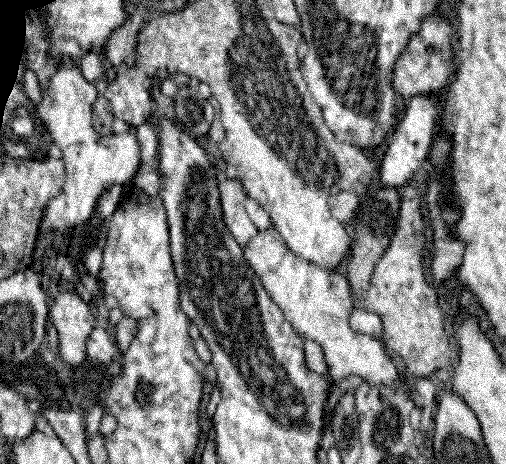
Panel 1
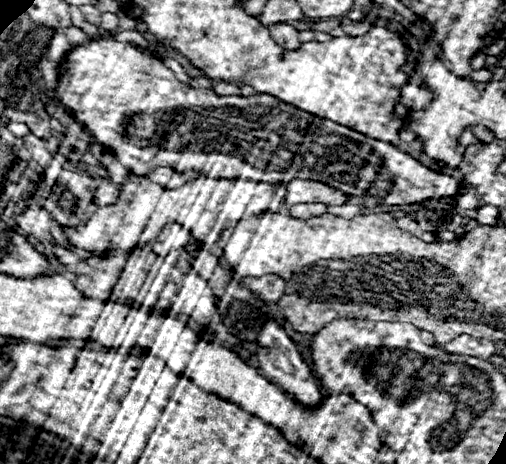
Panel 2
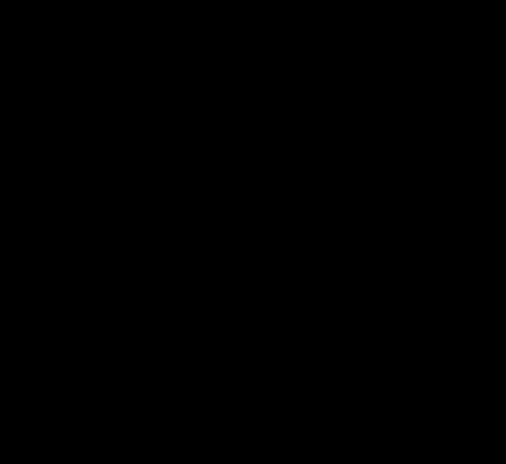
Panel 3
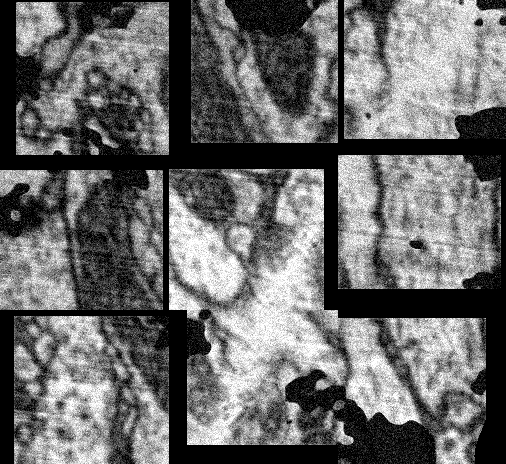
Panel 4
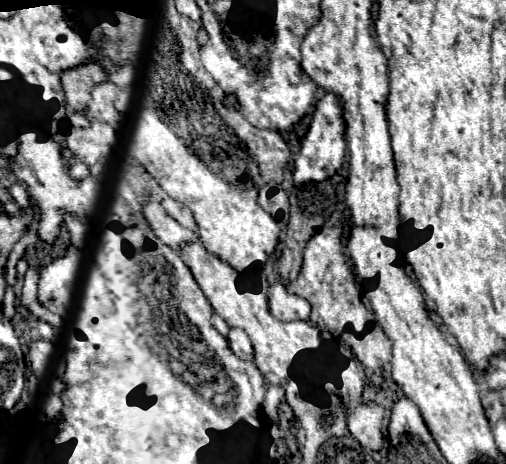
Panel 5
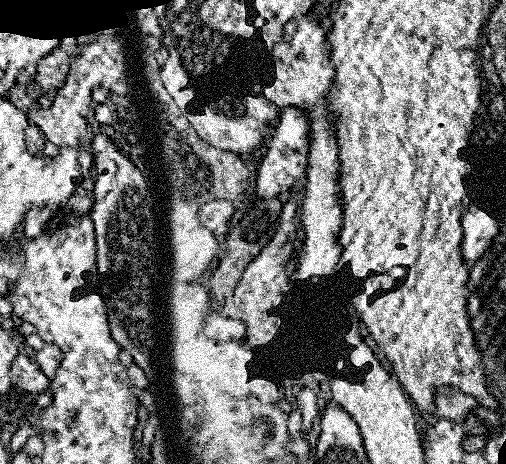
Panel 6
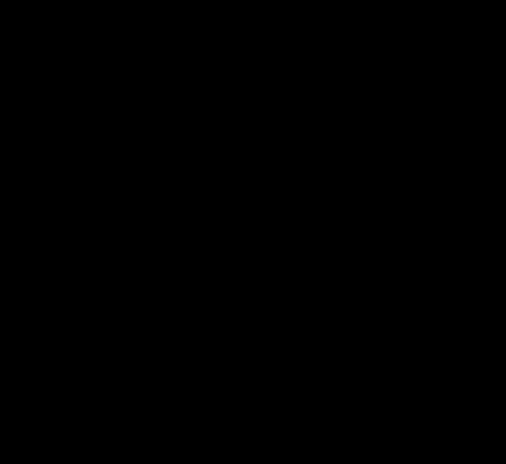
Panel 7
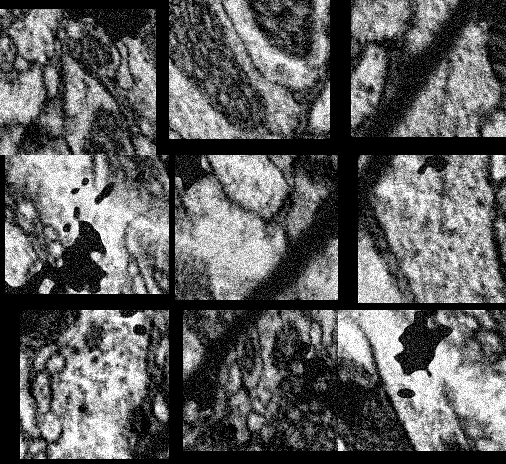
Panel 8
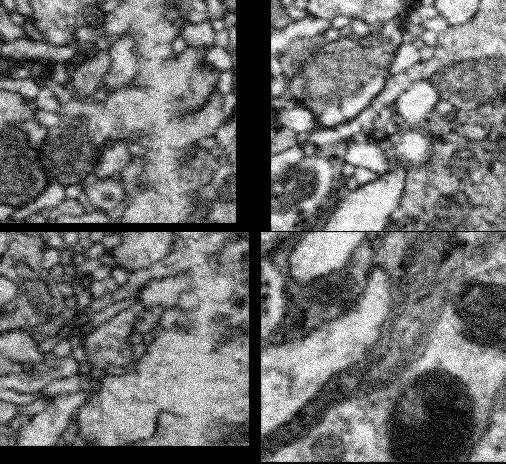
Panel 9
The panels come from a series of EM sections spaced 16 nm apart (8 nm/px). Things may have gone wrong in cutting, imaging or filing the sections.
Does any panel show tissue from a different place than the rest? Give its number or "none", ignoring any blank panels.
9

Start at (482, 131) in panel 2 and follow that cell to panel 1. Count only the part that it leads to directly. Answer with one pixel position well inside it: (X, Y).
(103, 111)

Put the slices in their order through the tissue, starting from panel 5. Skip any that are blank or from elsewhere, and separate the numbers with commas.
5, 2, 4, 6, 8, 1

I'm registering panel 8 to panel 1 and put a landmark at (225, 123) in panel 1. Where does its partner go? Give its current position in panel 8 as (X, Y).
(133, 70)

